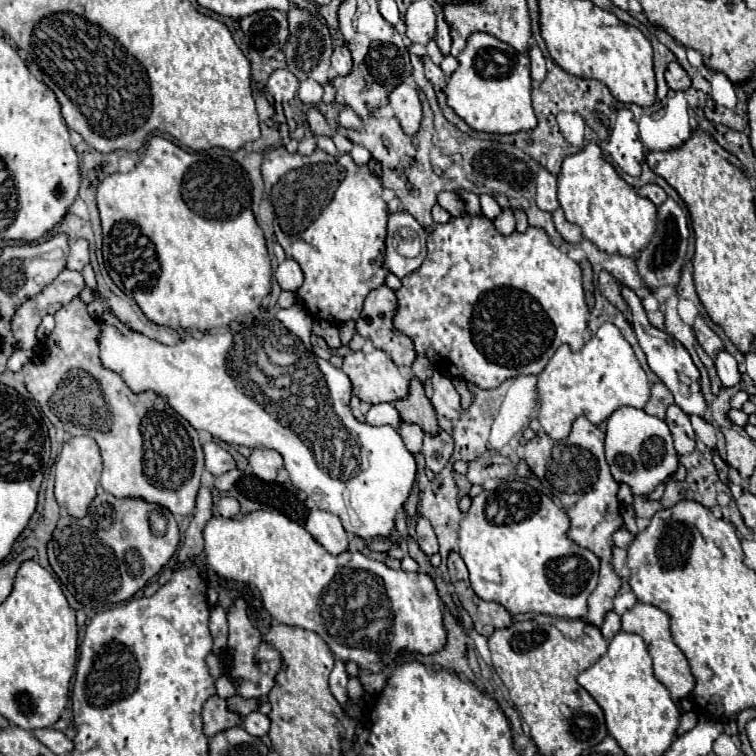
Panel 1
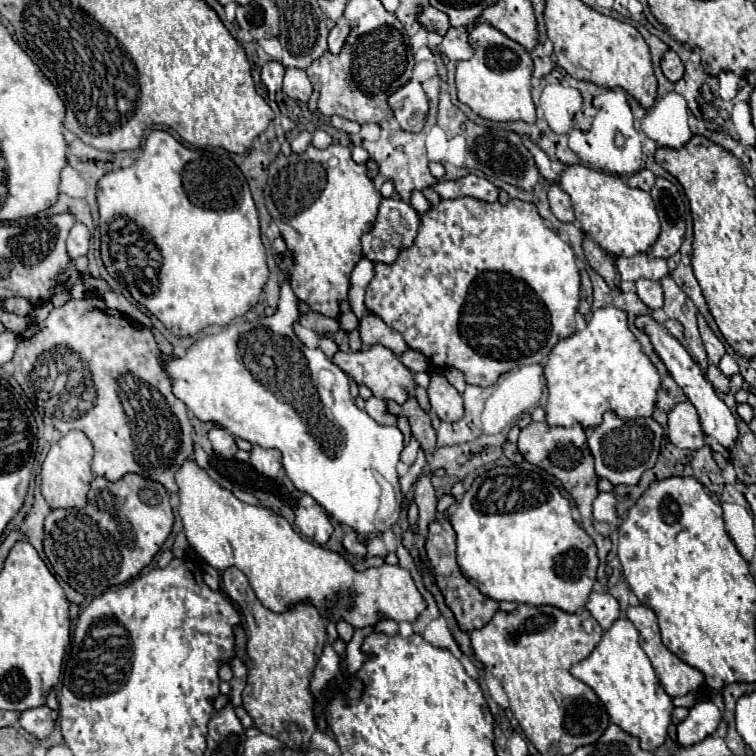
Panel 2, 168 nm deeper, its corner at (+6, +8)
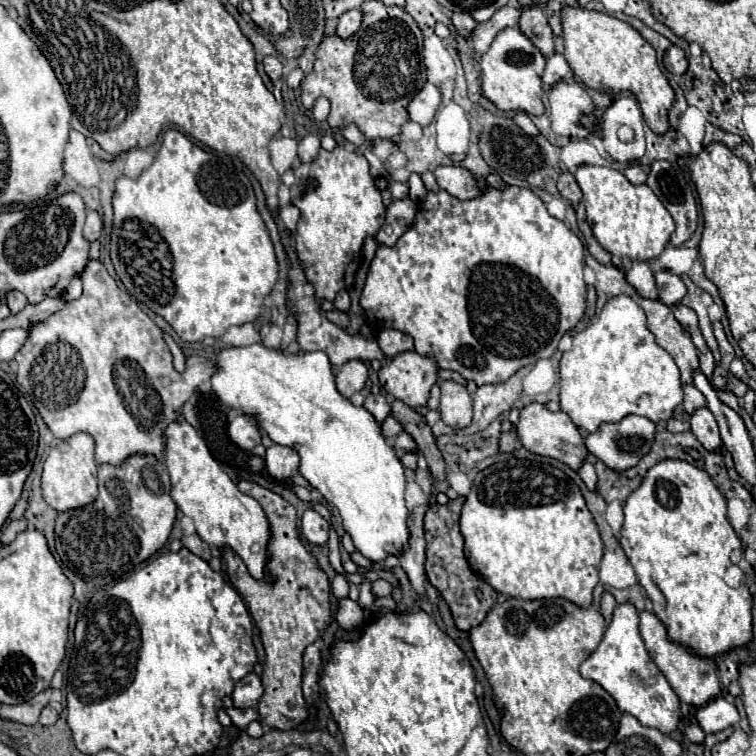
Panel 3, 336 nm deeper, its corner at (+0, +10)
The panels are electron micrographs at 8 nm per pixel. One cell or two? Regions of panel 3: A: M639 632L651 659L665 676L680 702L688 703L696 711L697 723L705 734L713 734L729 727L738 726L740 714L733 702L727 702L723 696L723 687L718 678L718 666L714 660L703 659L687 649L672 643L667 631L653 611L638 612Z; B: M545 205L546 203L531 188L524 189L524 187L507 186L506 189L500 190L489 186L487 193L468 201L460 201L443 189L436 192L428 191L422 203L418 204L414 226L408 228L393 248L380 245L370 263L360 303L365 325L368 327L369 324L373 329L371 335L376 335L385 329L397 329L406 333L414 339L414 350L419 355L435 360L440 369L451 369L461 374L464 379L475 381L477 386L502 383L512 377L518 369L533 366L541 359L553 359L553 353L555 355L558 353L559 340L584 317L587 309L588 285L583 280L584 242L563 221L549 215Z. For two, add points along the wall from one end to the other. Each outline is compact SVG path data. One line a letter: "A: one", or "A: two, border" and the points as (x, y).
A: two, border (722, 695), (715, 696), (694, 709)
B: one

